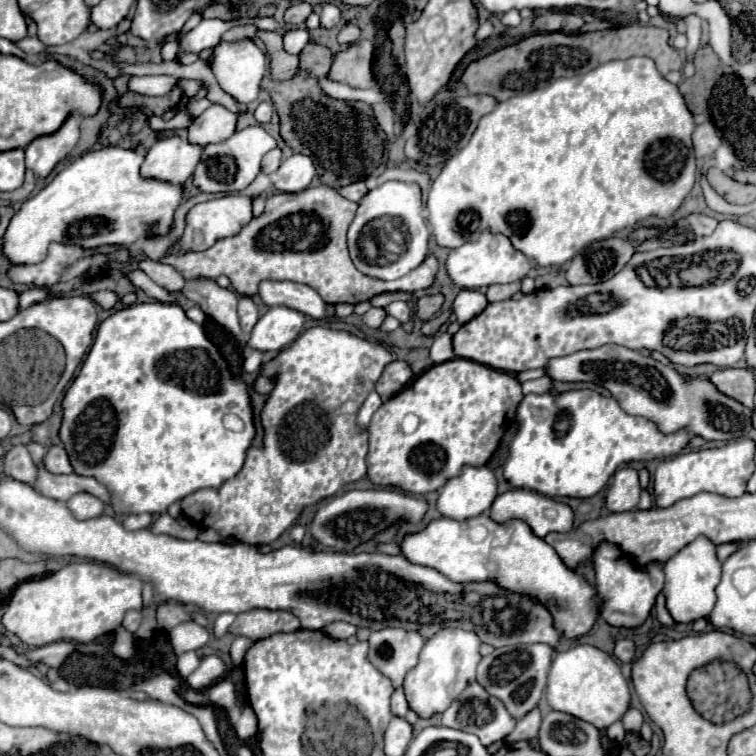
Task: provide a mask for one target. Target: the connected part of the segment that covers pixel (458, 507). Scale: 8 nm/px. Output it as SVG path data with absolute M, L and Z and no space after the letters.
M465 467L455 479L449 479L439 493L437 509L449 519L469 519L487 513L497 495L497 481L493 471L483 467Z

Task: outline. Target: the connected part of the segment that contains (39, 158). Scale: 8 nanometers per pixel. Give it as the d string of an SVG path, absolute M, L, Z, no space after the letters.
M71 113L55 135L39 135L25 147L25 163L39 177L47 177L49 171L75 147L79 139L79 117Z

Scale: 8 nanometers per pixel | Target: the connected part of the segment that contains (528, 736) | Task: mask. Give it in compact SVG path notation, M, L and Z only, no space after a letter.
M535 707L535 711L529 711L523 719L519 719L517 727L511 731L511 735L506 737L506 743L514 743L521 740L531 740L533 737L537 737L537 731L539 731L539 725L541 725L542 716L539 707Z

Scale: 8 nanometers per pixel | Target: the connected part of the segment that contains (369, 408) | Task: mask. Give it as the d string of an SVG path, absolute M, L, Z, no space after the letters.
M373 391L367 399L365 399L365 403L361 405L361 409L359 409L359 415L357 415L357 423L361 425L361 427L367 427L369 425L369 421L371 421L371 417L373 417L373 413L381 407L381 397Z

